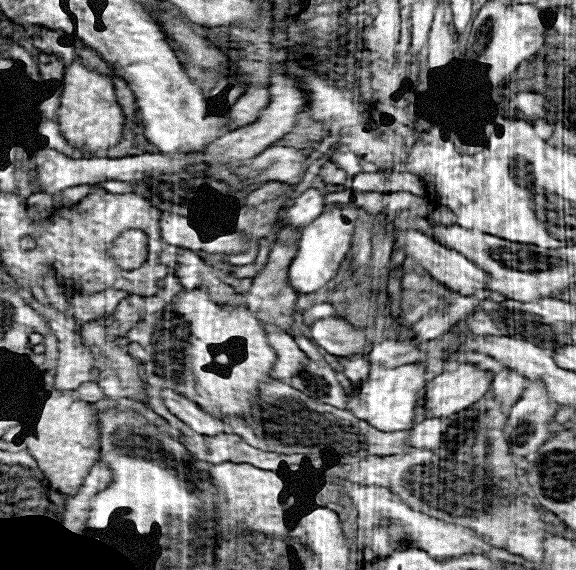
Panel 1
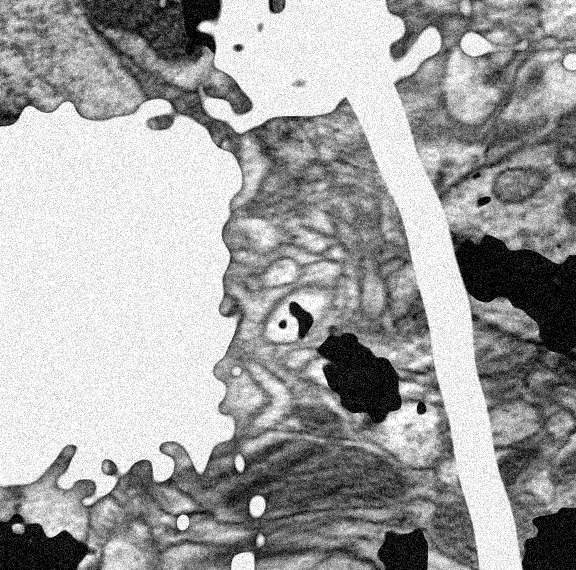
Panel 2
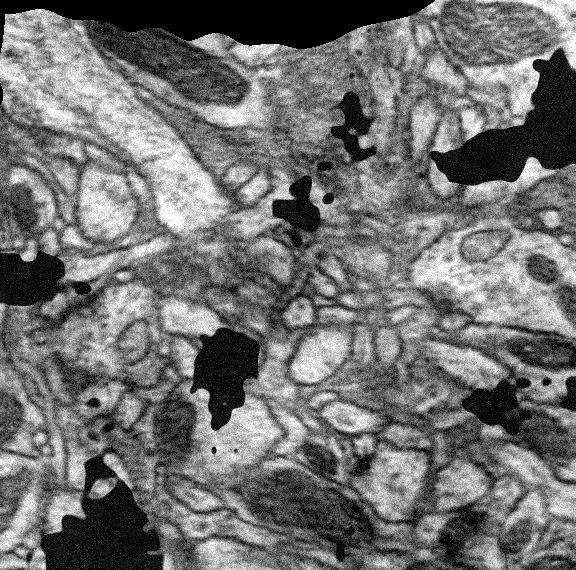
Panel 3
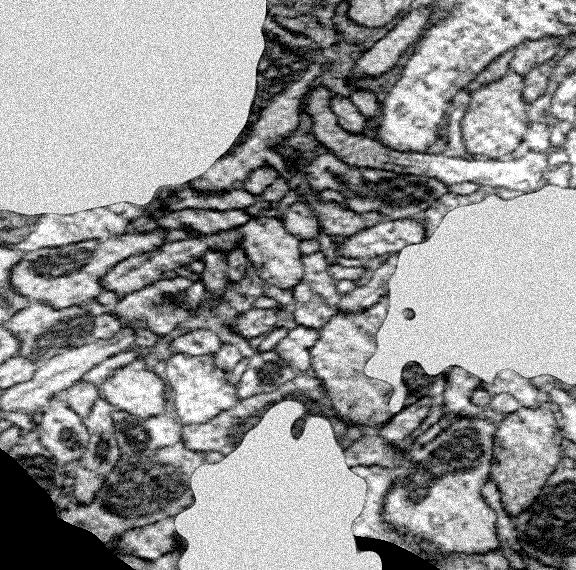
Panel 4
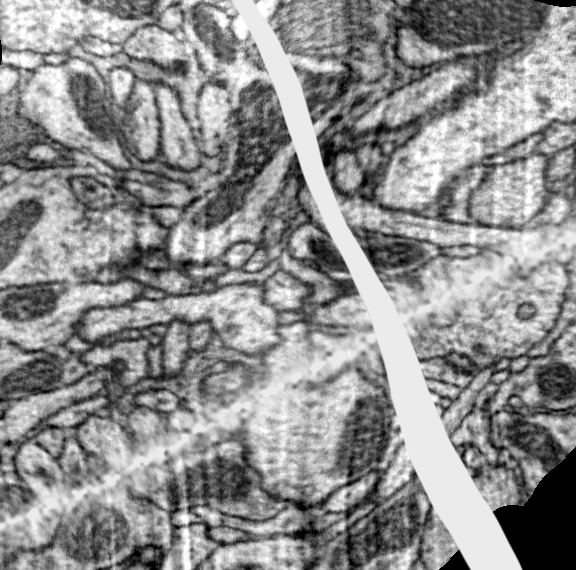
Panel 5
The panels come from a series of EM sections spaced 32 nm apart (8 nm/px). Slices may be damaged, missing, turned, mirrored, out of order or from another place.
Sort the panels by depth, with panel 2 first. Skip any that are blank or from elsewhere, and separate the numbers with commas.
2, 3, 1, 4, 5

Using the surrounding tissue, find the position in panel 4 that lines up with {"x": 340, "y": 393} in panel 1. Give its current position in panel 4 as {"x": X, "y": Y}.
{"x": 245, "y": 378}

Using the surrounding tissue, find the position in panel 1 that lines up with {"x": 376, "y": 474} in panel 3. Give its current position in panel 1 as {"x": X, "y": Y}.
{"x": 370, "y": 393}

